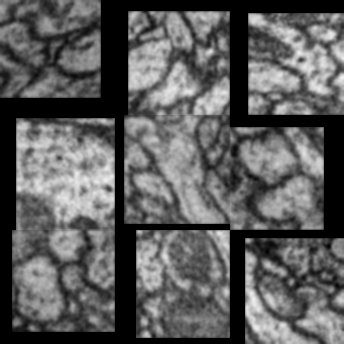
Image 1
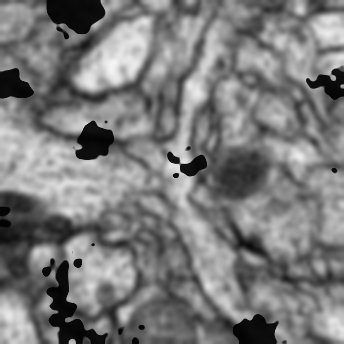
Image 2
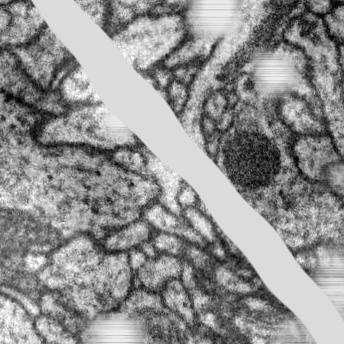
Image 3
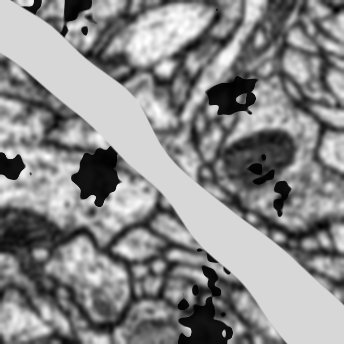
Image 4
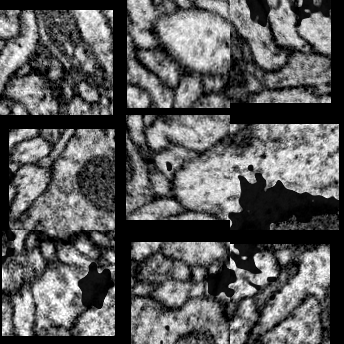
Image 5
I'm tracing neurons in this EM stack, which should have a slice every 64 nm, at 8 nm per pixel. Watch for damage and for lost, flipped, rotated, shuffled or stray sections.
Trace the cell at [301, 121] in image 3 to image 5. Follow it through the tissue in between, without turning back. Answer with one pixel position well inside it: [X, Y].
[27, 152]

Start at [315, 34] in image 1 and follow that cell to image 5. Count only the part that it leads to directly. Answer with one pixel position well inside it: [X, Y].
[3, 28]

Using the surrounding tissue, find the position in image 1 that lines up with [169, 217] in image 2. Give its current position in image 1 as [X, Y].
[179, 207]

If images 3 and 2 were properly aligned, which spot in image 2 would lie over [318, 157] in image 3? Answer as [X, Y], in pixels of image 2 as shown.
[312, 163]

